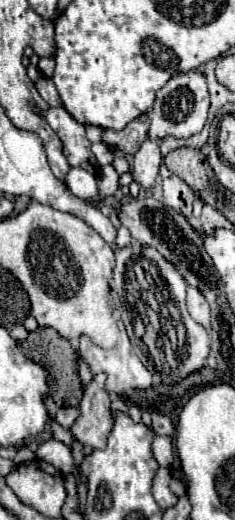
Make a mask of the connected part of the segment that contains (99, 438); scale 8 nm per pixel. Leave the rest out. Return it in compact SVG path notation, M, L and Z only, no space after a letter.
M96 374L84 386L84 398L80 402L80 416L72 426L72 434L82 442L84 452L106 446L106 438L112 430L110 394L106 392L106 374Z

